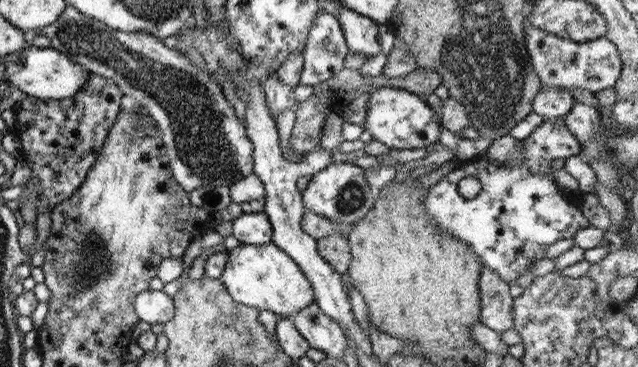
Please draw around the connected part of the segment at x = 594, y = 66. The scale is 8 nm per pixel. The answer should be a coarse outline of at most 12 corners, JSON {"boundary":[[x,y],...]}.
{"boundary":[[523,21],[542,87],[613,87],[621,58],[605,36],[577,43]]}

